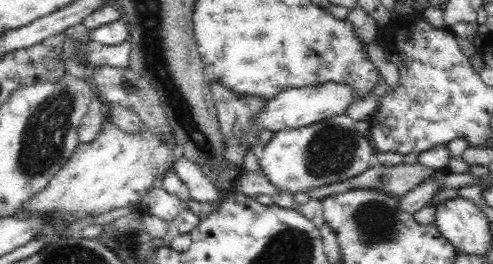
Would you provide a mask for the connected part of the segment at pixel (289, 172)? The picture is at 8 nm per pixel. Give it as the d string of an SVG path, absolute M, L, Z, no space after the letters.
M346 114L305 127L276 131L263 147L263 157L259 158L262 172L272 184L292 194L360 174L370 166L373 152L369 140L356 131L354 124L356 121Z

